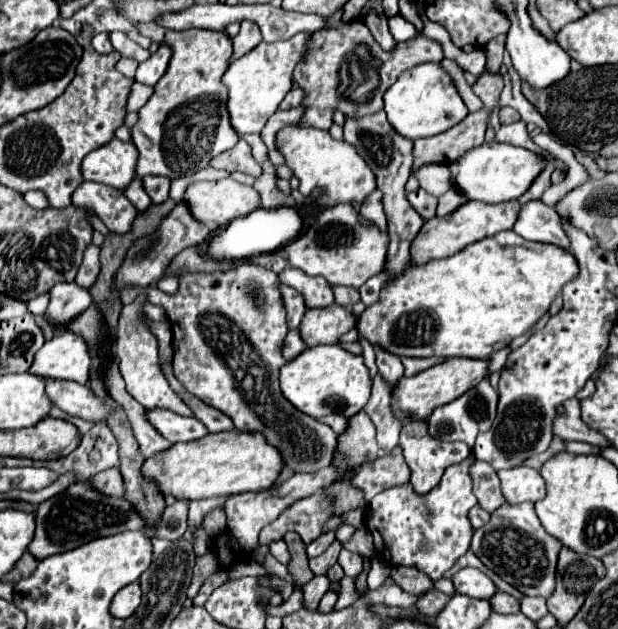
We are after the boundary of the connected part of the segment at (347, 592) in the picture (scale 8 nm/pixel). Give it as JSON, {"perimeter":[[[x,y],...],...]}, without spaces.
{"perimeter":[[[344,576],[340,581],[341,590],[338,594],[334,610],[343,609],[348,605],[351,605],[361,596],[356,592],[354,584],[354,579],[348,576]]]}

